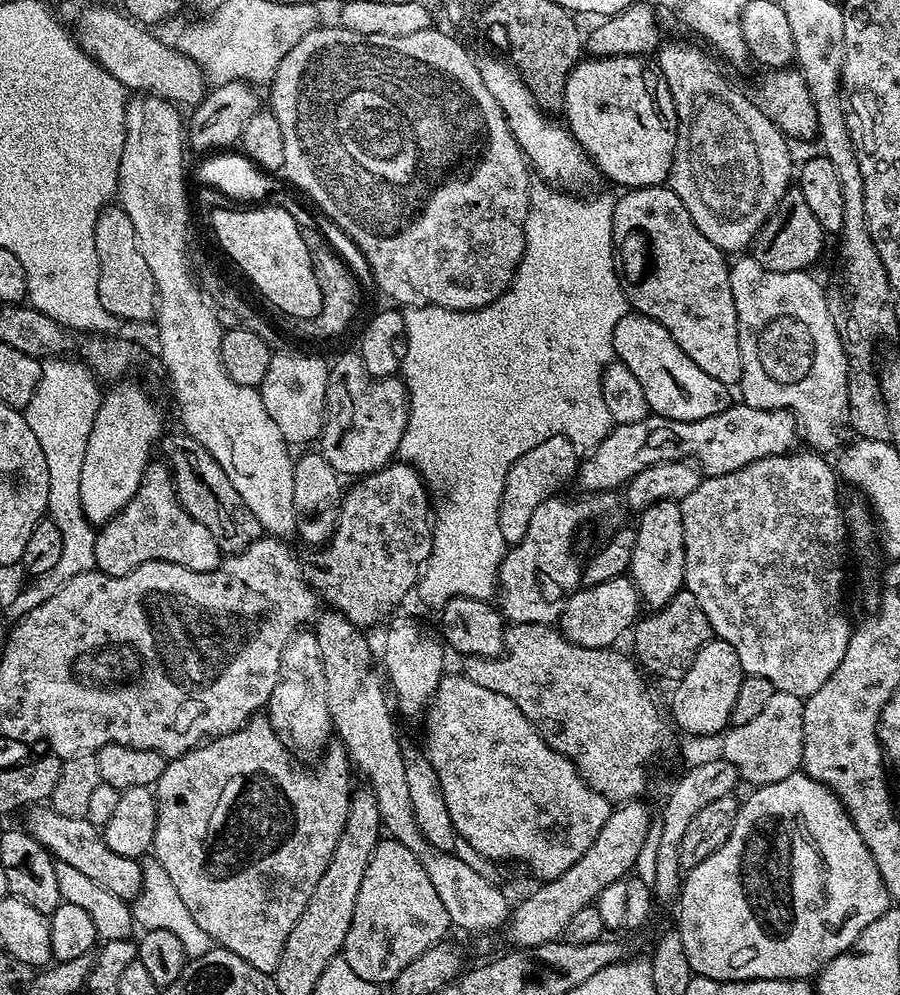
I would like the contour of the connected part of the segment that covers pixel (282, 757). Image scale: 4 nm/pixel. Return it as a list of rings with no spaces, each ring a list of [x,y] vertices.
[[[257,714],[238,730],[209,739],[200,747],[191,748],[186,754],[169,759],[162,770],[162,778],[158,778],[154,786],[156,829],[151,847],[154,859],[162,866],[162,870],[166,870],[166,874],[170,874],[170,882],[174,882],[174,890],[178,890],[186,910],[194,914],[194,922],[198,922],[198,926],[206,930],[213,945],[238,954],[238,958],[250,962],[250,966],[269,974],[275,973],[286,938],[290,938],[290,930],[294,930],[294,922],[298,922],[298,914],[306,910],[306,902],[310,902],[310,894],[314,894],[314,886],[318,886],[318,878],[322,878],[334,854],[334,848],[338,846],[338,838],[346,826],[346,814],[350,810],[354,791],[354,783],[352,784],[354,765],[340,742],[329,743],[324,748],[319,757],[321,768],[316,768],[313,772],[296,768],[291,755],[293,756],[293,753],[289,745],[277,735],[267,715]]]

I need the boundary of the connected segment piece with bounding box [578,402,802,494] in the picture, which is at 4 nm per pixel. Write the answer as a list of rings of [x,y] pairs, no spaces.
[[[743,402],[701,420],[671,420],[650,414],[637,424],[616,424],[606,438],[579,461],[578,481],[585,493],[623,489],[630,478],[662,462],[695,462],[705,477],[730,474],[767,456],[785,456],[801,439],[796,416],[785,408],[762,410]]]

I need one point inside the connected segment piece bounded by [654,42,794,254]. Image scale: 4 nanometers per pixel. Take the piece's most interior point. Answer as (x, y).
(731, 166)

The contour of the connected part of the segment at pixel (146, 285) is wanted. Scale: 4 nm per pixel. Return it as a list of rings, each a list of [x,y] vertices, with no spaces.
[[[105,206],[100,211],[98,222],[94,226],[94,250],[98,250],[98,262],[100,263],[98,298],[105,310],[120,322],[124,322],[124,320],[151,321],[156,315],[154,274],[150,274],[150,266],[146,266],[146,258],[142,258],[142,250],[138,250],[138,238],[134,234],[134,222],[130,222],[130,214],[126,214],[124,208]]]

